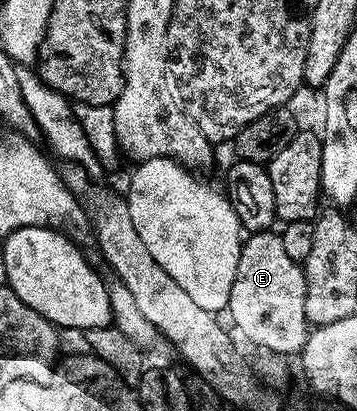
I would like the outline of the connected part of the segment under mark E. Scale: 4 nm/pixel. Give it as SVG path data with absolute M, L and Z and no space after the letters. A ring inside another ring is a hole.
M274 229L253 232L242 245L228 308L228 316L238 326L239 333L255 343L255 348L297 356L312 330L304 313L305 296L306 272L288 257L281 234Z

